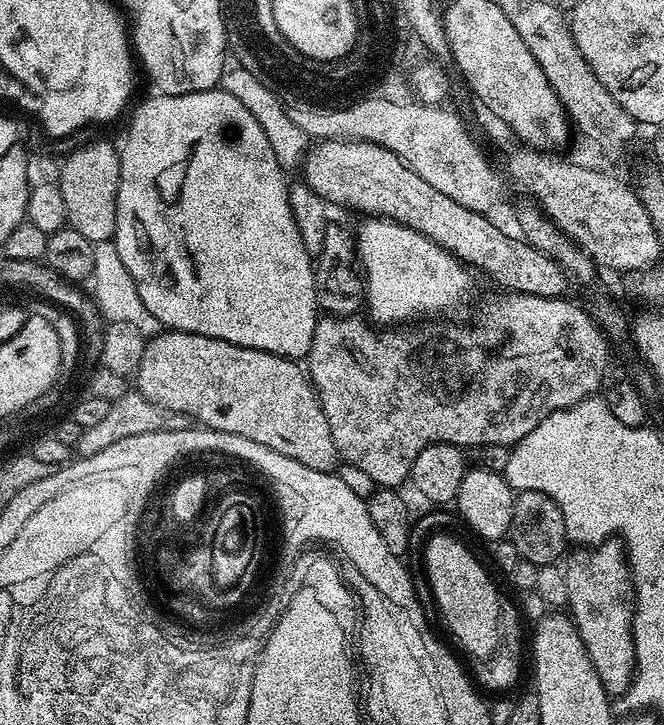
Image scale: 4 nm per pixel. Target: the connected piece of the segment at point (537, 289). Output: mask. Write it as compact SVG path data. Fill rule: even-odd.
M322 140L313 143L302 157L302 169L304 168L303 183L316 191L321 198L328 201L329 205L341 204L344 208L353 208L356 212L364 212L365 217L392 220L395 224L406 226L410 230L418 230L426 238L447 249L452 256L459 257L462 264L477 268L485 272L490 279L502 287L508 288L509 293L525 292L531 296L558 296L563 297L570 283L570 277L564 268L554 258L542 254L534 245L519 235L507 236L494 221L485 213L472 212L466 206L458 206L454 198L446 198L430 182L418 178L410 166L402 162L390 150L386 150L377 144L362 142L361 140Z

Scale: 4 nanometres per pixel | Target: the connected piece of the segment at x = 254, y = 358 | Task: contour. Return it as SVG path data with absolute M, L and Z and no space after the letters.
M163 330L145 343L134 383L147 400L186 414L197 425L250 438L250 442L278 450L278 454L286 454L286 458L294 458L294 462L302 462L302 466L310 466L310 470L331 472L337 467L338 453L330 434L330 422L326 422L326 414L305 369L295 360L246 346L234 346L202 334Z

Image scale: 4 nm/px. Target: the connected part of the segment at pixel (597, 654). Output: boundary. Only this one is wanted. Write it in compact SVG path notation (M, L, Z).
M619 539L604 540L595 546L584 546L572 556L568 578L568 608L582 642L598 670L598 678L609 697L619 698L632 684L636 672L636 647L632 637L634 585L628 567L626 549Z

